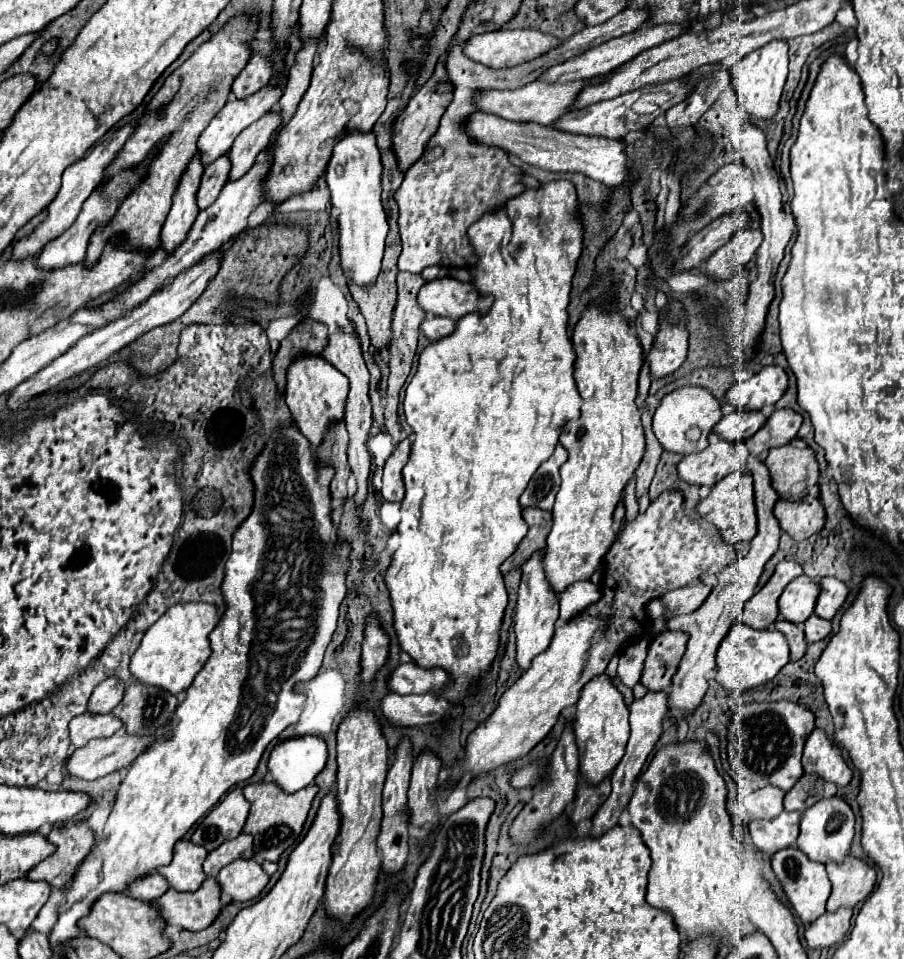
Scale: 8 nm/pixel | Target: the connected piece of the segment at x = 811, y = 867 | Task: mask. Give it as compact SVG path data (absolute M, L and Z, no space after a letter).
M783 848L781 852L773 854L771 866L773 866L773 872L775 872L777 880L783 886L785 896L789 898L793 910L799 914L799 918L801 918L801 922L805 926L813 924L813 920L817 920L819 916L825 914L825 902L827 902L827 898L831 894L831 882L829 882L827 874L825 874L825 866L823 864L811 862L797 848Z

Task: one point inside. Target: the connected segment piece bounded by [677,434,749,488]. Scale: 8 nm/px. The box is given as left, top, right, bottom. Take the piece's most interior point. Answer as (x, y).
(721, 458)

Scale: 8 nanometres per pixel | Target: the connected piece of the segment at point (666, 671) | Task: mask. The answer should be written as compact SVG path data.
M667 630L655 636L655 640L649 644L645 668L641 682L649 690L667 690L677 672L677 664L681 662L681 656L685 652L685 644L689 640L689 634L681 630Z

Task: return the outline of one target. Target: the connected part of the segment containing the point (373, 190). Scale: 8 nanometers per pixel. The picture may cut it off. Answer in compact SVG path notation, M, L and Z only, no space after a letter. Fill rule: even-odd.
M351 132L335 148L327 166L327 184L331 190L331 206L339 210L339 256L341 270L347 280L361 288L371 288L381 272L385 238L389 232L387 216L381 206L381 154L373 132Z

